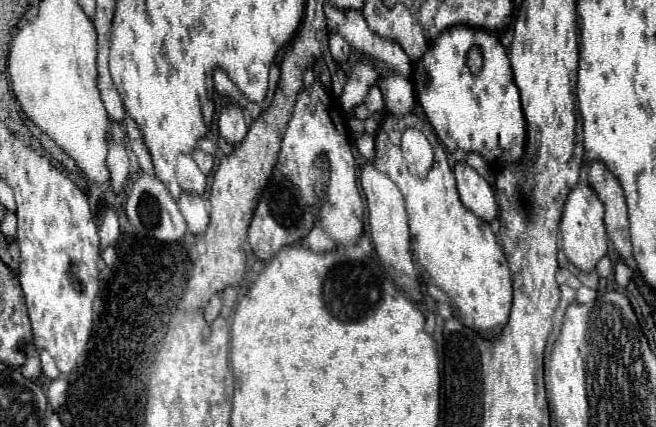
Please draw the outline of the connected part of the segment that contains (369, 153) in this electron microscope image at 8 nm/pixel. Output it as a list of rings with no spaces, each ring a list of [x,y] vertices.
[[[363,132],[357,140],[357,148],[359,148],[359,154],[367,160],[367,162],[373,162],[375,158],[375,134],[371,132]]]

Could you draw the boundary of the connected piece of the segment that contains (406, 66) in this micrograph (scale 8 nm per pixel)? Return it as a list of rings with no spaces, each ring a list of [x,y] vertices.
[[[325,2],[325,20],[331,32],[339,32],[359,52],[389,64],[401,76],[412,75],[414,65],[407,54],[397,44],[389,44],[389,40],[383,40],[381,36],[371,32],[361,10],[343,12]]]

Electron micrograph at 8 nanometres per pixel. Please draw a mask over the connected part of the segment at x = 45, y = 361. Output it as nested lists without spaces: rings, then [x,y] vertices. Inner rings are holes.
[[[39,352],[39,356],[41,356],[41,374],[43,376],[47,376],[49,380],[55,380],[55,378],[59,378],[61,374],[59,374],[59,370],[57,370],[57,366],[55,366],[55,360],[47,354],[47,352]]]

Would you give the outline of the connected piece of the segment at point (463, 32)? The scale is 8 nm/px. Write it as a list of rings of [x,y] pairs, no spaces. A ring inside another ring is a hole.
[[[463,26],[443,30],[417,62],[413,82],[427,120],[449,152],[479,152],[489,160],[487,164],[503,164],[499,160],[505,160],[505,152],[507,158],[521,156],[525,120],[509,58],[495,34]],[[473,48],[479,48],[483,56],[479,68],[469,66],[469,52]]]

